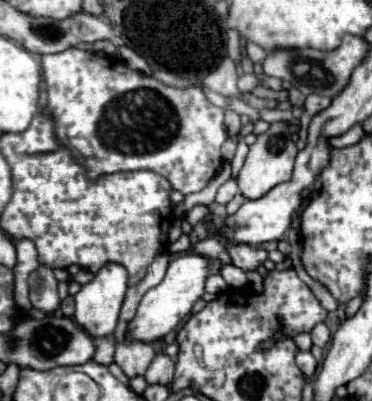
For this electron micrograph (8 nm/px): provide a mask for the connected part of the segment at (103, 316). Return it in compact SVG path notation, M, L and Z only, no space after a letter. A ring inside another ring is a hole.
M121 264L103 266L95 274L95 280L85 284L75 294L75 320L77 320L77 324L83 326L87 330L87 334L91 334L93 338L111 336L117 326L117 318L119 318L119 310L121 310L125 292L127 292L127 270Z

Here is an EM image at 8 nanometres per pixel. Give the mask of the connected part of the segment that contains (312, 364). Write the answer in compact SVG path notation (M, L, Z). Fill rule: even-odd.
M299 352L299 354L297 354L297 366L299 366L301 372L305 374L307 382L311 382L311 376L313 376L313 372L315 372L315 368L317 368L317 360L313 358L313 354L311 354L311 352Z

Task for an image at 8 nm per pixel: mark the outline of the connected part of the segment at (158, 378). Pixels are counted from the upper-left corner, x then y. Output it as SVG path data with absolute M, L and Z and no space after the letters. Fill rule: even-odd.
M157 354L145 372L145 380L147 384L169 384L173 380L173 372L175 372L175 362L169 356Z

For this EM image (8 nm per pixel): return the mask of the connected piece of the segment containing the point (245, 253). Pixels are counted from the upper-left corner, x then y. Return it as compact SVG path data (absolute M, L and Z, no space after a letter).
M239 244L227 246L227 252L229 252L233 264L239 266L239 268L243 268L245 272L247 270L255 270L267 258L267 252L265 250L251 248L251 246L239 246Z

